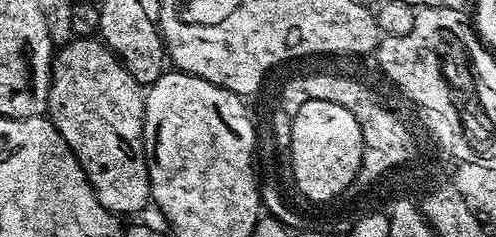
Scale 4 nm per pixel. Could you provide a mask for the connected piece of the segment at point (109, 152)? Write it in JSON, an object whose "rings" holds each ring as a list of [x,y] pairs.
{"rings":[[[73,39],[54,54],[51,66],[51,90],[47,96],[49,120],[69,143],[81,163],[101,207],[110,213],[139,213],[151,201],[147,156],[143,146],[144,86],[138,85],[125,71],[119,58],[99,39]]]}

